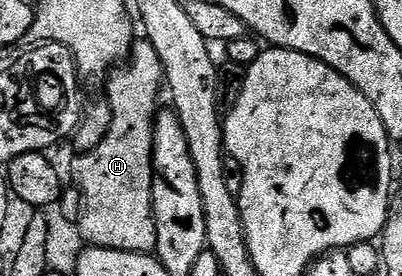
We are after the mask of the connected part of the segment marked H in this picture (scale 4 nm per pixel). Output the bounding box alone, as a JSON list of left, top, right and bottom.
[74,39,164,253]

